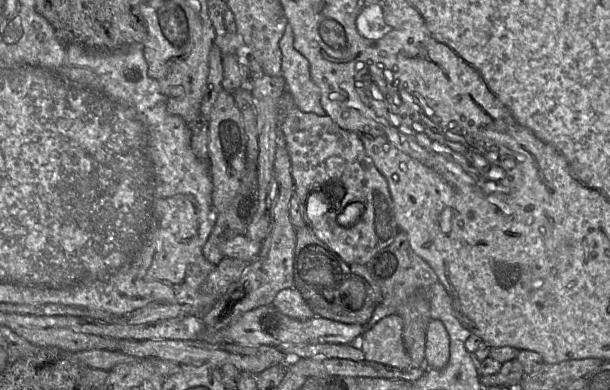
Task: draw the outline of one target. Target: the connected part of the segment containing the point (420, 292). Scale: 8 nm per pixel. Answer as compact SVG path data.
M399 230L394 241L379 251L367 264L374 281L379 285L385 304L394 306L403 320L403 342L413 367L426 364L426 330L430 316L429 289L438 277L432 267L411 248L406 232Z

